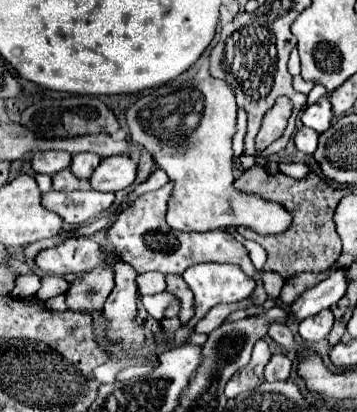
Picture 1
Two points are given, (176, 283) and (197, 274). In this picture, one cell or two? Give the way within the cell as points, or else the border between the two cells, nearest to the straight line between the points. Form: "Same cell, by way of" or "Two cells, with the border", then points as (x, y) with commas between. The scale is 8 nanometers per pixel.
Two cells, with the border (182, 276), (184, 278), (184, 281), (188, 284), (190, 291), (192, 291), (195, 301), (193, 317), (186, 324), (184, 324)

